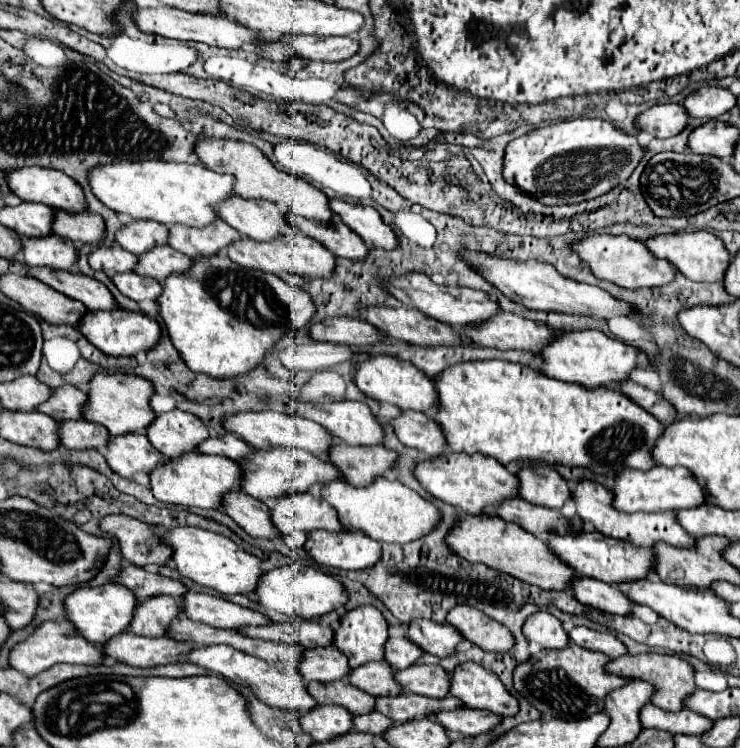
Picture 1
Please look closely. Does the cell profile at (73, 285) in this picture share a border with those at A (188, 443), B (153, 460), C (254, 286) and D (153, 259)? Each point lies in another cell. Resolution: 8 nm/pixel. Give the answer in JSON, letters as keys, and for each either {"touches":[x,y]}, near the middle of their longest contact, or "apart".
{"A":"apart","B":"apart","C":"apart","D":"apart"}

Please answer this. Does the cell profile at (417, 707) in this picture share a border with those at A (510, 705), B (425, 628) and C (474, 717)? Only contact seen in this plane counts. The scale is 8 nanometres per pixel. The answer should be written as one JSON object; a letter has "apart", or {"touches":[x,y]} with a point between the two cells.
{"A":{"touches":[457,698]},"B":"apart","C":{"touches":[447,710]}}

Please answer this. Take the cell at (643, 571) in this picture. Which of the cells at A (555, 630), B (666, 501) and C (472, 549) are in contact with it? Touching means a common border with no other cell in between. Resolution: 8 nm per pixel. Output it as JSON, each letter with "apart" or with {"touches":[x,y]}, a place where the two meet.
{"A":"apart","B":"apart","C":{"touches":[560,557]}}

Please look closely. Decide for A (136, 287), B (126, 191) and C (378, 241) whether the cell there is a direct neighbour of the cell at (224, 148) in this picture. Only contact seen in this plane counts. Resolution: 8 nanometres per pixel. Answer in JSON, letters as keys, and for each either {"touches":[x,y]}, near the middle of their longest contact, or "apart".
{"A":"apart","B":{"touches":[222,172]},"C":{"touches":[332,208]}}

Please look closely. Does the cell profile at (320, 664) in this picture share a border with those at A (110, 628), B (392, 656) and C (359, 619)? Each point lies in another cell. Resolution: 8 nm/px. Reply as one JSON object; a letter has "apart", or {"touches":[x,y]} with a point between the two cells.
{"A":"apart","B":"apart","C":{"touches":[342,653]}}

